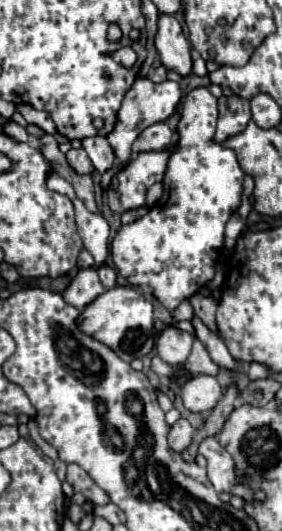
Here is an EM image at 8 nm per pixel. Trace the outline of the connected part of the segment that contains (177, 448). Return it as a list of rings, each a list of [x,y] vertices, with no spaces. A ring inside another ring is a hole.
[[[180,418],[176,424],[172,424],[170,432],[168,432],[168,444],[174,452],[182,452],[190,446],[194,428],[190,426],[190,422],[186,418]]]

